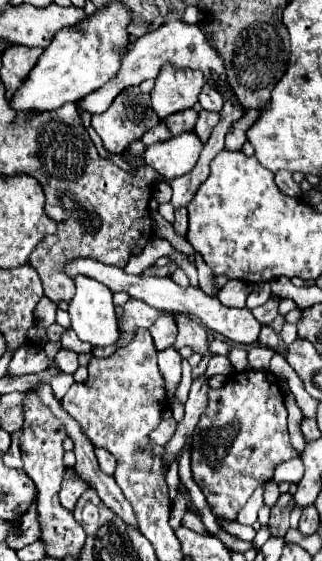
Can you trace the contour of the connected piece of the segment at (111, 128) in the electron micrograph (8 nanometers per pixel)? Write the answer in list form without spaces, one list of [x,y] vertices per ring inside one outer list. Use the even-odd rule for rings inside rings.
[[[138,87],[124,89],[114,99],[114,103],[110,105],[108,111],[92,117],[92,127],[102,137],[102,143],[106,147],[106,151],[112,153],[112,155],[124,153],[134,141],[138,141],[142,137],[142,133],[146,133],[146,129],[152,129],[158,123],[160,123],[160,119],[158,119],[158,115],[150,107],[150,95],[144,95]]]

